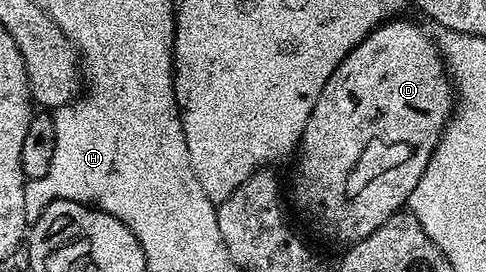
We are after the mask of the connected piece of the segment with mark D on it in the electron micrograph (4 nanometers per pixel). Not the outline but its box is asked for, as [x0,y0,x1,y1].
[296,18,454,246]

